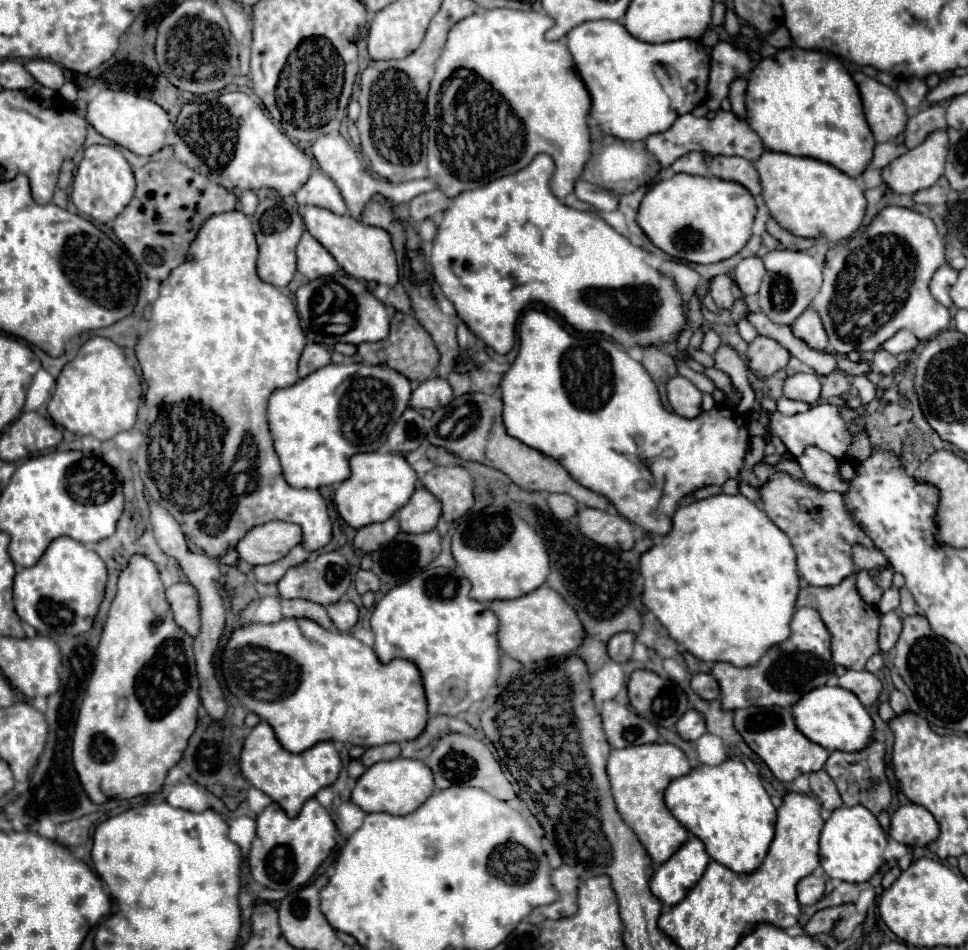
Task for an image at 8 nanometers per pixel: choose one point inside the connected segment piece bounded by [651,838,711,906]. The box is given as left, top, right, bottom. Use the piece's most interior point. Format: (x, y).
(673, 879)

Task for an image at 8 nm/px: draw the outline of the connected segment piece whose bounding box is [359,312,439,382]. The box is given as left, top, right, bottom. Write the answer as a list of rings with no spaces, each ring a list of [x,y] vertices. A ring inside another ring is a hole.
[[[395,312],[391,320],[391,334],[387,340],[373,342],[373,344],[359,344],[359,356],[367,364],[389,364],[395,372],[407,376],[411,382],[429,380],[439,364],[439,350],[435,348],[427,330],[417,322],[413,314]]]

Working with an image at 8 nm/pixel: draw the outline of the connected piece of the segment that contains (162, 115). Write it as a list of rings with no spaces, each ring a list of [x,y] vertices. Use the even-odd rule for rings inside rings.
[[[101,90],[87,106],[87,122],[105,138],[115,144],[139,154],[153,156],[161,148],[167,146],[167,132],[171,130],[171,122],[167,112],[147,98],[139,98],[135,94],[123,90]]]

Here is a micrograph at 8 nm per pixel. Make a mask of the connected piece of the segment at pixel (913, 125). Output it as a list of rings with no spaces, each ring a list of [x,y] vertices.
[[[929,104],[923,106],[923,110],[909,118],[907,128],[905,128],[905,146],[907,148],[915,148],[919,146],[931,132],[937,130],[947,130],[947,122],[945,122],[945,108],[939,104]]]

